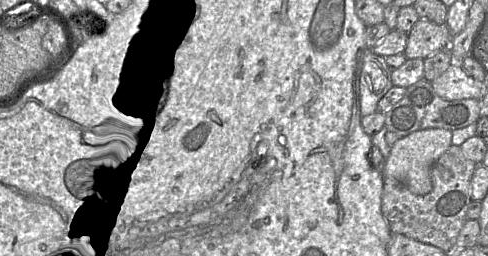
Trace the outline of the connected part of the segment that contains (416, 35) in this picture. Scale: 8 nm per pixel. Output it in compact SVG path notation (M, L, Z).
M419 18L408 33L403 54L407 59L425 59L441 50L449 49L451 38L452 35L446 24L440 25Z

